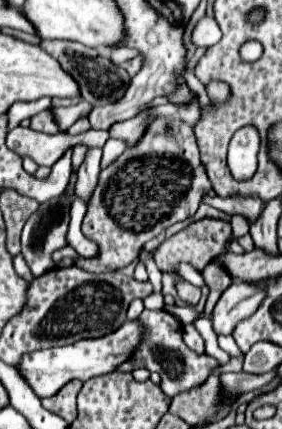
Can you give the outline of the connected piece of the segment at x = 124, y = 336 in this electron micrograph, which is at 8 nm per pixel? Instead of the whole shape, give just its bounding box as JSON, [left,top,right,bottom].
[16,321,142,399]

